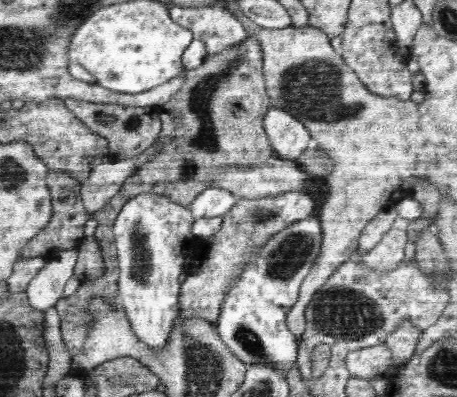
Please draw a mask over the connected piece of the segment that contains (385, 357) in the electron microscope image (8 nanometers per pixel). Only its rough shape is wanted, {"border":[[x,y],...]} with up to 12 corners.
{"border":[[385,345],[350,352],[348,376],[386,376],[391,352]]}

